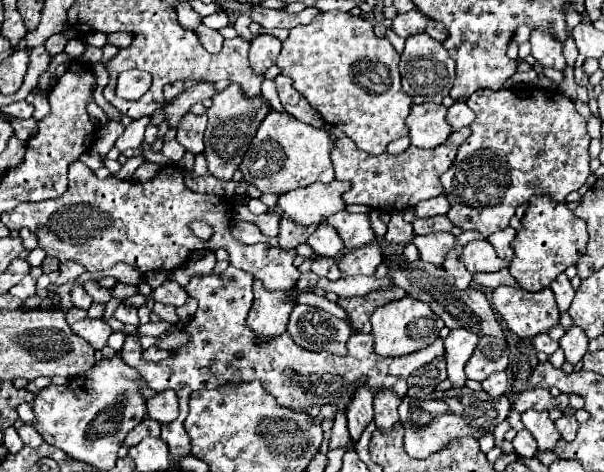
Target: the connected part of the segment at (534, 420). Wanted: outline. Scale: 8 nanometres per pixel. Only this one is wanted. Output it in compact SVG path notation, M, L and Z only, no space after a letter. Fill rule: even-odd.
M530 409L522 415L522 423L534 435L534 439L538 443L538 451L554 449L554 443L558 443L560 433L558 433L556 425L550 421L548 411L532 411Z

